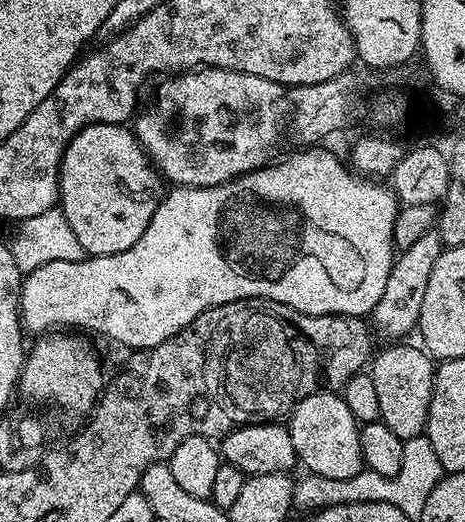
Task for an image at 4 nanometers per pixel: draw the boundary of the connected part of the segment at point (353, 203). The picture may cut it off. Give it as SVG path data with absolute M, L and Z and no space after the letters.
M301 148L298 154L285 158L282 162L274 161L211 187L172 187L169 194L158 201L155 212L151 216L151 224L147 224L147 232L127 248L127 252L115 252L111 256L85 256L80 262L71 260L51 260L51 264L39 264L39 268L28 271L21 280L21 300L19 317L21 325L33 336L56 331L58 328L81 328L98 330L105 338L118 342L121 346L130 346L130 351L150 350L163 340L175 336L195 316L207 312L211 307L228 302L238 302L240 298L264 298L275 300L279 304L287 304L304 314L323 316L324 314L344 314L346 316L372 315L375 304L379 304L379 296L383 296L383 288L387 288L387 276L395 269L395 247L393 232L399 203L396 194L384 181L372 180L352 172L344 161L340 162L329 150L321 148Z

